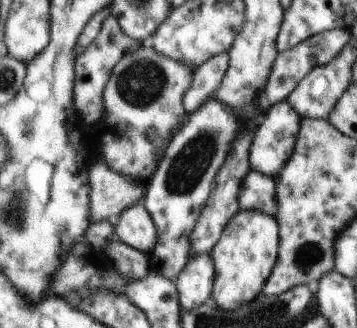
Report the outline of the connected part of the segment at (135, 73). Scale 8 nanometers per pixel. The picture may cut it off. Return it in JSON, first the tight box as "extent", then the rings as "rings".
{"extent":[99,44,194,182],"rings":[[[149,44],[141,46],[136,52],[132,54],[123,56],[122,60],[119,60],[119,63],[114,67],[114,71],[111,72],[110,81],[106,85],[106,88],[102,93],[102,104],[103,104],[103,146],[99,142],[99,151],[102,154],[103,160],[107,162],[107,166],[115,172],[119,172],[123,177],[129,179],[139,180],[140,182],[147,181],[150,176],[157,170],[158,162],[161,160],[166,146],[170,143],[170,140],[173,138],[172,130],[175,129],[176,132],[181,126],[180,122],[182,118],[187,114],[182,106],[183,94],[190,88],[191,82],[194,79],[194,68],[185,64],[183,61],[177,61],[173,58],[158,54],[158,52],[153,49]]]}

